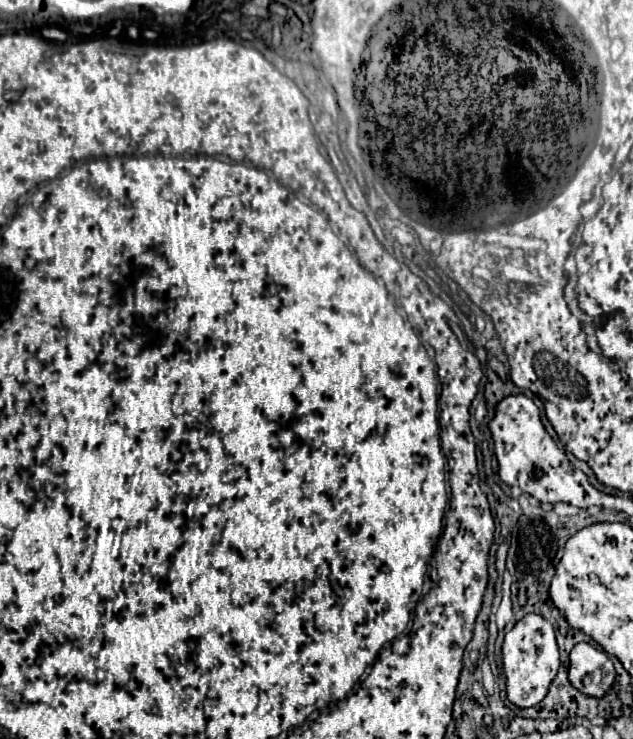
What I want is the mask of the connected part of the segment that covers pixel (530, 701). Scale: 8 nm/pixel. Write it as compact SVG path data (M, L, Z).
M526 614L516 626L506 634L504 644L504 674L508 678L506 692L508 700L518 708L530 708L544 700L550 682L556 678L560 668L560 654L554 636L554 628L538 614Z

